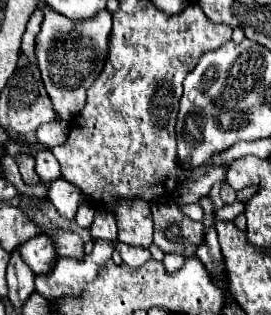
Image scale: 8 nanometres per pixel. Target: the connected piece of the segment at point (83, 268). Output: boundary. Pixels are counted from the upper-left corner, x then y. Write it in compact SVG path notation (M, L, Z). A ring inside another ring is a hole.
M97 239L93 241L93 251L85 255L83 261L75 259L57 259L53 271L35 277L35 291L43 293L47 299L55 299L59 295L79 295L83 285L97 277L97 271L111 259L113 243Z

